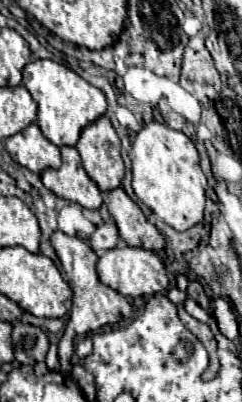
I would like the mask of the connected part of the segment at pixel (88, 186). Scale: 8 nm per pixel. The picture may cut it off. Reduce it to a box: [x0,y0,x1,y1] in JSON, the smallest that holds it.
[41,147,103,209]

